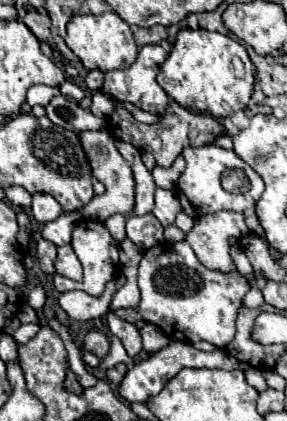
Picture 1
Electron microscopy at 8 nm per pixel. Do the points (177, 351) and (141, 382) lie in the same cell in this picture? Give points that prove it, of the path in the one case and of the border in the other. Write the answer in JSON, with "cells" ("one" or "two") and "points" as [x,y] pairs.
{"cells":"one","points":[[138,370]]}

